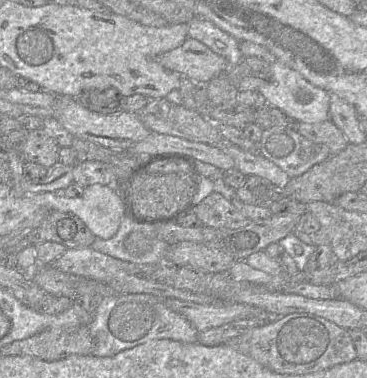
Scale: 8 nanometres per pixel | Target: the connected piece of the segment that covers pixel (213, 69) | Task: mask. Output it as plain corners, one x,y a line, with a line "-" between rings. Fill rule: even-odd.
189,37
181,46
160,55
157,60
166,69
201,85
229,69
224,57

